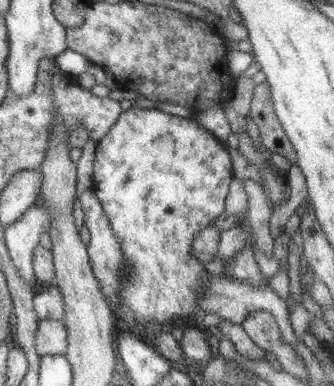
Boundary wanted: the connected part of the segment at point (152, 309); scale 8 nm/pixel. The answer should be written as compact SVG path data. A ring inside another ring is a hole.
M135 106L123 110L118 120L112 125L108 134L101 138L95 150L93 160L93 175L91 189L102 203L103 211L109 220L110 229L112 230L116 240L119 241L121 251L127 256L127 272L123 278L123 286L118 295L122 298L122 303L114 307L114 314L117 319L119 328L132 331L138 334L142 331L141 326L150 325L147 332L150 333L157 327L165 327L169 329L174 325L174 318L182 318L188 316L191 312L196 311L197 298L201 290L207 285L209 273L204 268L204 262L198 262L192 254L192 240L207 226L214 224L216 218L225 211L225 202L229 193L229 186L233 179L233 166L229 152L225 149L223 143L208 129L200 126L194 118L186 118L178 115L168 114L158 109L138 108Z

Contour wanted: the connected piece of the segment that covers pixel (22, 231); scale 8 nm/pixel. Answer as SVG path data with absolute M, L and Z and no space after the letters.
M38 202L32 205L18 219L18 222L5 226L4 242L20 276L28 284L36 280L33 269L33 252L40 245L40 235L48 233L51 227L51 212Z

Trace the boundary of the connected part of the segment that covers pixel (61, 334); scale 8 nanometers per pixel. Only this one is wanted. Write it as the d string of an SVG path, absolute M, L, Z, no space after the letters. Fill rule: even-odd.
M40 319L36 329L36 352L40 356L64 355L68 348L64 321Z

